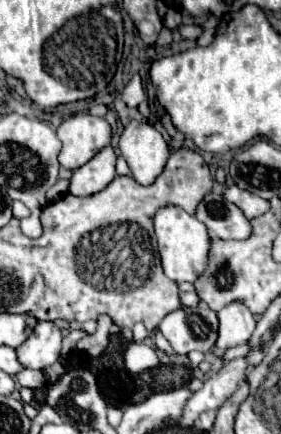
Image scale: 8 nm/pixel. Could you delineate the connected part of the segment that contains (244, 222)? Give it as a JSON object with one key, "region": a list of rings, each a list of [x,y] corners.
{"region":[[[221,190],[209,192],[197,206],[195,216],[207,226],[211,238],[221,240],[245,240],[251,236],[253,228],[245,214],[231,202],[223,198]]]}

